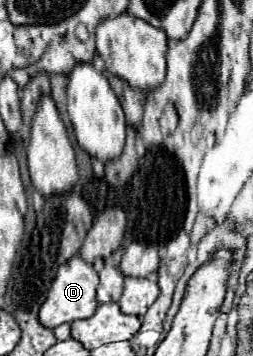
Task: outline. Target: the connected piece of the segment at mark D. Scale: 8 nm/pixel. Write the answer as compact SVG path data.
M75 255L75 259L69 259L63 267L59 267L59 271L47 291L47 297L45 297L45 301L39 309L39 315L37 315L39 323L47 329L55 329L61 323L71 323L77 319L91 317L97 309L97 299L95 299L97 283L99 283L99 277L95 273L93 265L85 263L79 255Z

